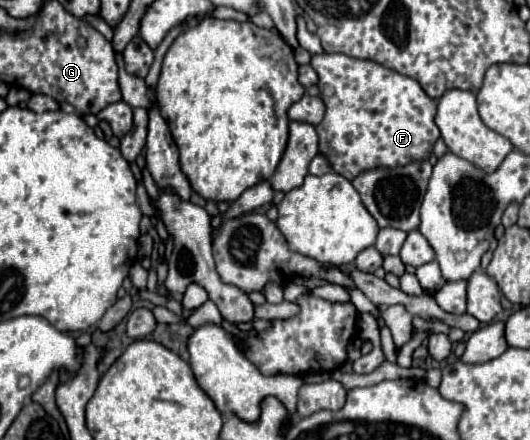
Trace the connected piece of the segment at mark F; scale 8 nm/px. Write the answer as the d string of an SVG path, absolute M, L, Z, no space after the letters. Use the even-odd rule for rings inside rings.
M314 54L310 66L320 78L318 88L326 106L326 116L322 124L316 126L320 138L320 152L328 156L332 168L338 174L352 180L360 172L376 166L394 168L418 160L428 160L434 142L440 138L440 130L434 124L436 100L432 100L416 80L392 72L390 68L384 68L382 64L376 64L372 60L358 60L346 54Z

